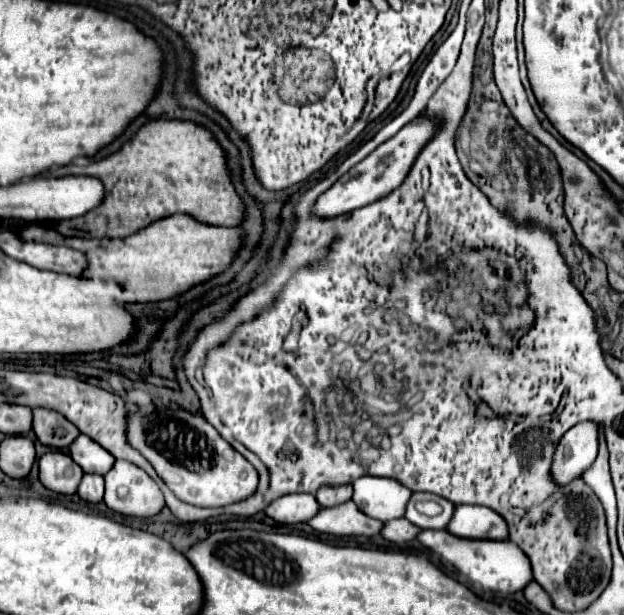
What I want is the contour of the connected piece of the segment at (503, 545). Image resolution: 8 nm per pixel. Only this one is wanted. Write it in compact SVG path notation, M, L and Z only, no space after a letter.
M423 530L417 540L451 562L467 578L493 592L519 592L533 580L529 558L517 544L511 544L511 540L467 540L451 536L451 532L447 530Z

